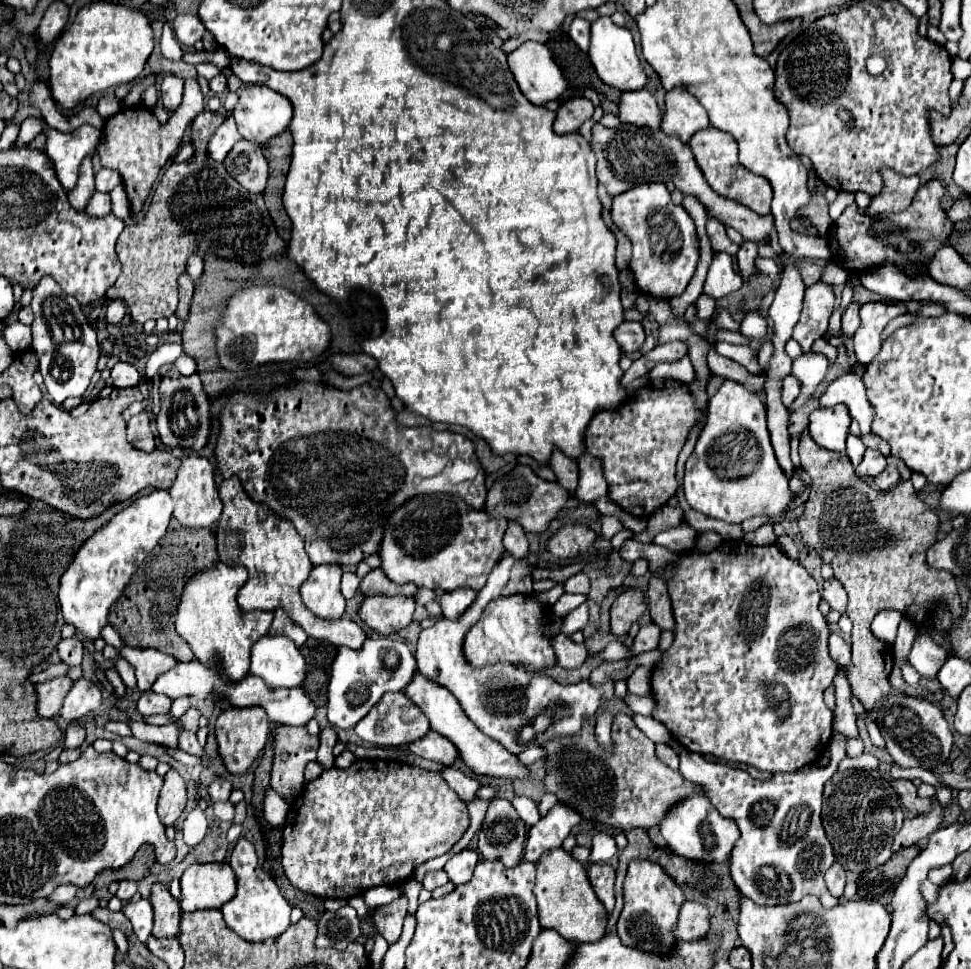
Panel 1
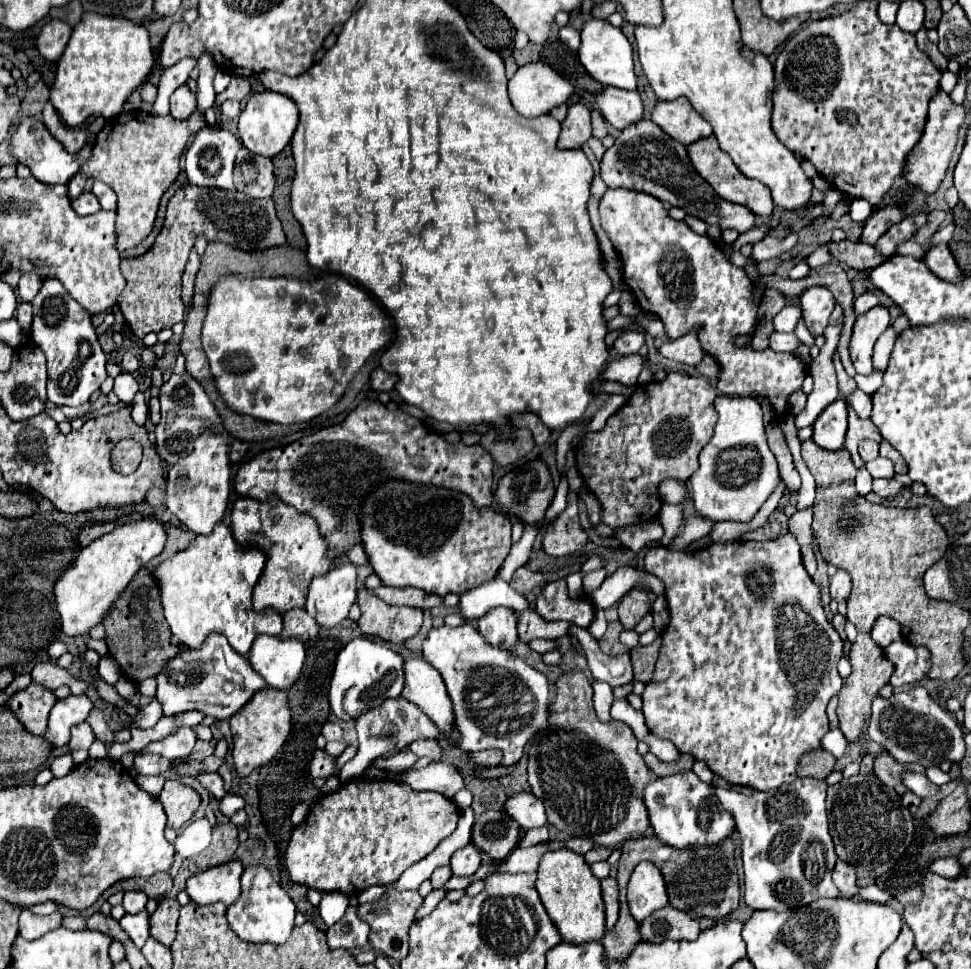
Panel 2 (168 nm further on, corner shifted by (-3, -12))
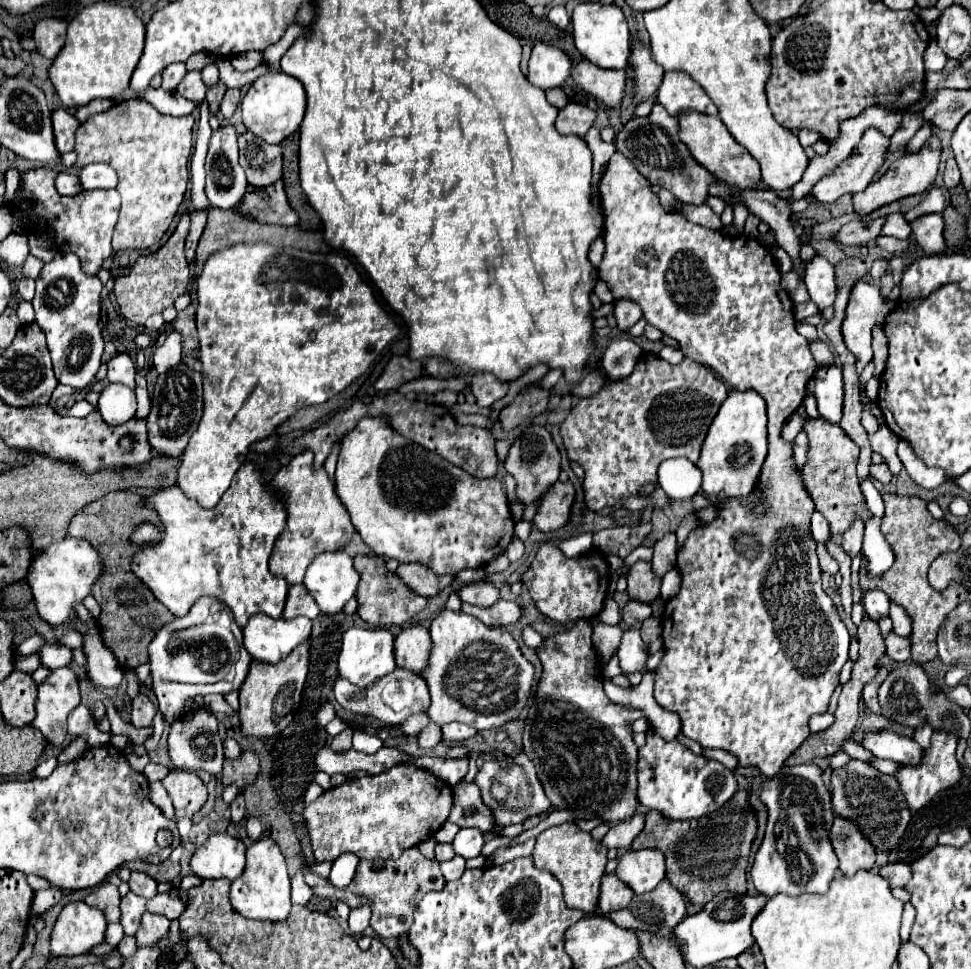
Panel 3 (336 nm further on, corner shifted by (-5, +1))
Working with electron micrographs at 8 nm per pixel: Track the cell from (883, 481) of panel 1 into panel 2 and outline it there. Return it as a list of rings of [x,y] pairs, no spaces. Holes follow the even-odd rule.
[[[874,479],[872,491],[874,491],[878,497],[888,499],[888,497],[892,497],[892,495],[896,495],[896,493],[902,491],[902,483],[898,483],[896,479]]]

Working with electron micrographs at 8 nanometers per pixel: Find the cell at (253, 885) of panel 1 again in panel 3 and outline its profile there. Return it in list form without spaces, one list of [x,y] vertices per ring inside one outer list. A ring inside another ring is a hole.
[[[260,838],[248,846],[244,872],[230,886],[230,902],[238,914],[254,920],[284,920],[290,914],[290,876],[284,856],[272,838]]]

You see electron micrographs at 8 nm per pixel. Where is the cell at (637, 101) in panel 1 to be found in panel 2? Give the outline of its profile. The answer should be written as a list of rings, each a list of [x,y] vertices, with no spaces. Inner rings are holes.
[[[604,87],[596,95],[600,113],[614,129],[626,129],[632,123],[644,119],[644,105],[638,91],[626,91],[618,87]]]

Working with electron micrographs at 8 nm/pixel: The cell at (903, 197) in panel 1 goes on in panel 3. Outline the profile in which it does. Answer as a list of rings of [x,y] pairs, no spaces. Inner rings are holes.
[[[880,218],[880,220],[876,220],[876,222],[870,222],[868,226],[858,224],[858,222],[848,222],[848,224],[844,224],[844,226],[832,236],[832,240],[834,240],[834,242],[842,242],[842,244],[846,244],[846,246],[866,244],[866,242],[874,240],[874,238],[880,234],[882,224],[884,224],[884,218]]]

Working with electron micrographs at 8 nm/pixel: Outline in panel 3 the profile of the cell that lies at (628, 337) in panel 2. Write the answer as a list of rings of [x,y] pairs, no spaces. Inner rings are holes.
[[[618,298],[618,300],[614,300],[614,316],[616,316],[618,328],[624,332],[632,324],[636,324],[638,318],[642,318],[642,310],[634,300]]]

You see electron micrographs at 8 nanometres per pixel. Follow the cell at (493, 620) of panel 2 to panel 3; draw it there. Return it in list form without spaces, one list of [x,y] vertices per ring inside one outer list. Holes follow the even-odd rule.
[[[472,582],[472,584],[464,584],[458,590],[458,596],[462,602],[466,604],[474,604],[474,606],[492,606],[492,602],[500,600],[498,590],[488,584],[488,582]]]

